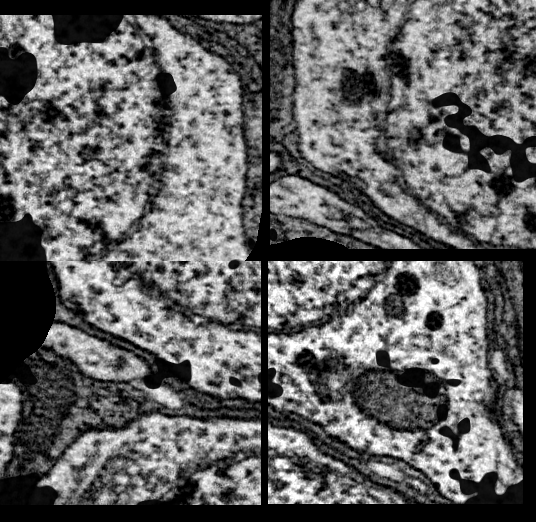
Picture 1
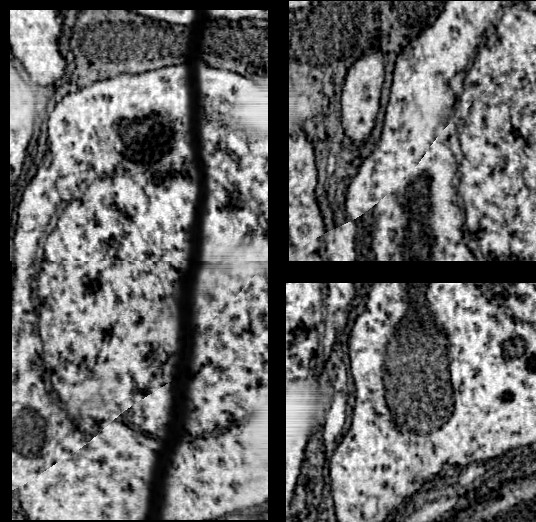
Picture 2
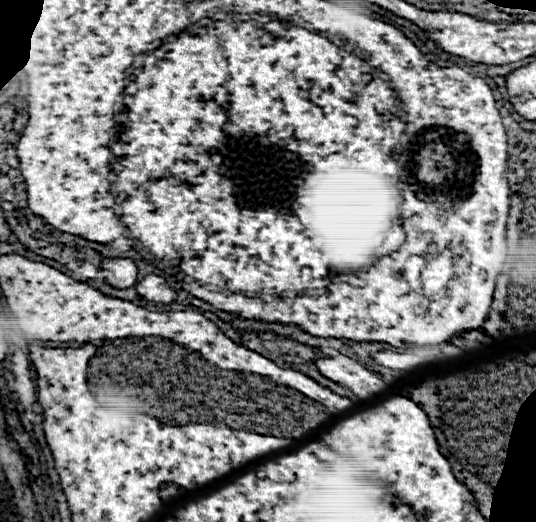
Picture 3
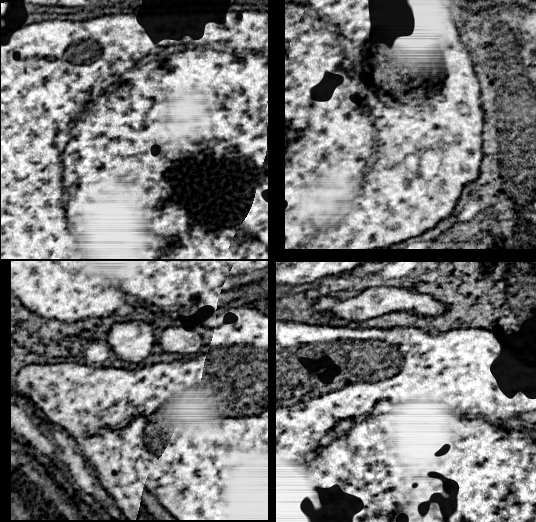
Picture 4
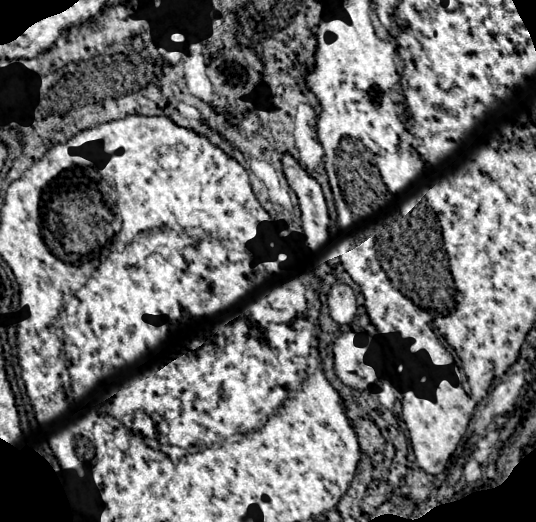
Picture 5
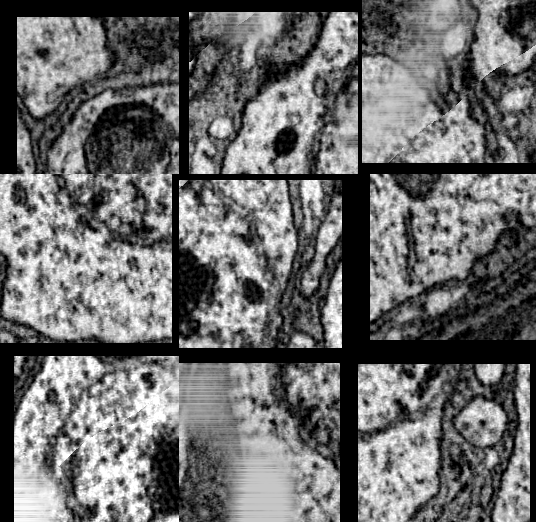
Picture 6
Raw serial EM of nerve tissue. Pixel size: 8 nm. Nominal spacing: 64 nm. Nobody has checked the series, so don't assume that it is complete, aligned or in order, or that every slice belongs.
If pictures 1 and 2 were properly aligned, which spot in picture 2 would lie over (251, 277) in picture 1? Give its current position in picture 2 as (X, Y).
(508, 183)

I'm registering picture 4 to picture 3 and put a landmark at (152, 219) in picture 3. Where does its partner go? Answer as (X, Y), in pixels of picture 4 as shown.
(143, 280)

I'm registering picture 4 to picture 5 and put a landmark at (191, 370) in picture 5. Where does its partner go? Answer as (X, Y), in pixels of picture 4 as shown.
(145, 173)

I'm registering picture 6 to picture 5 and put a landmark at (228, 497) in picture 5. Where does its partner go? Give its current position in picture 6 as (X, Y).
(129, 297)

